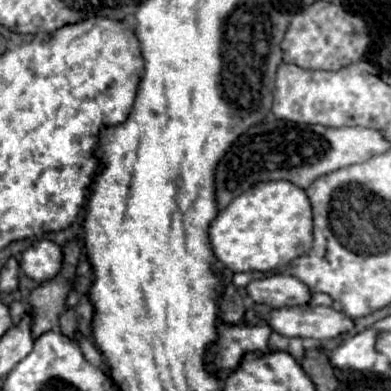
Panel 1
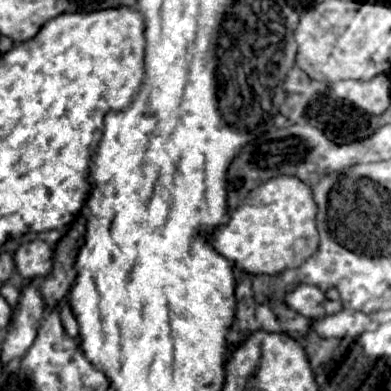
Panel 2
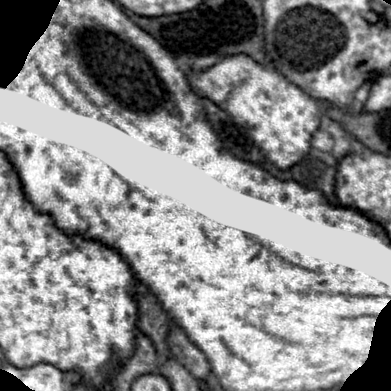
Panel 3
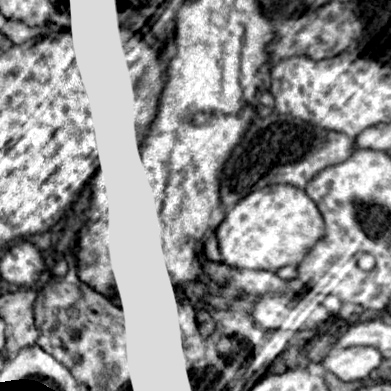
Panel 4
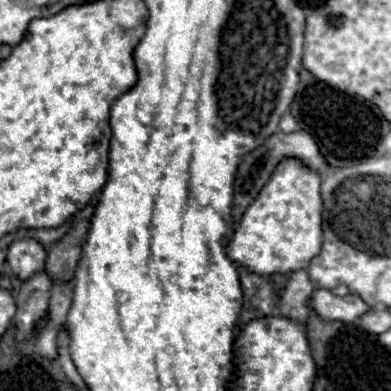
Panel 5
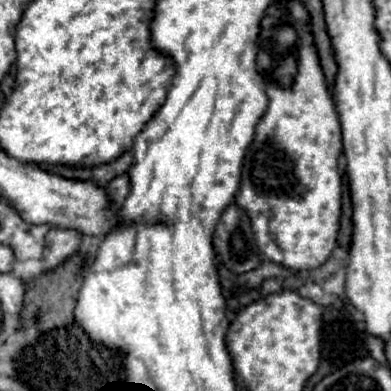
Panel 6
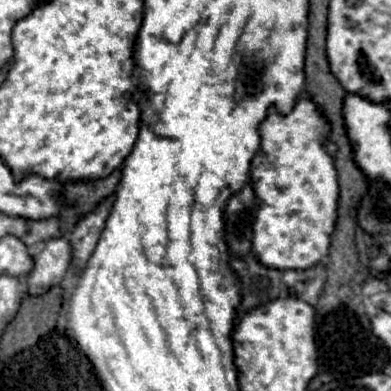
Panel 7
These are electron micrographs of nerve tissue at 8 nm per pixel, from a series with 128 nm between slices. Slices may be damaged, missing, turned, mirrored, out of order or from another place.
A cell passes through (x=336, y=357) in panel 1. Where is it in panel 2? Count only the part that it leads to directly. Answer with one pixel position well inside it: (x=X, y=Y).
(x=388, y=341)

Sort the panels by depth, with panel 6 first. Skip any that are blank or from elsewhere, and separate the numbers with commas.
6, 7, 3, 5, 2, 1, 4

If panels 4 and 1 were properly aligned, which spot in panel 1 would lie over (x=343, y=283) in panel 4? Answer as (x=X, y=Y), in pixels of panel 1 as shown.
(x=321, y=286)

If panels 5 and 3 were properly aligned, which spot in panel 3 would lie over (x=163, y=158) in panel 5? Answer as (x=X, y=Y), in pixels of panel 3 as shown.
(x=141, y=219)

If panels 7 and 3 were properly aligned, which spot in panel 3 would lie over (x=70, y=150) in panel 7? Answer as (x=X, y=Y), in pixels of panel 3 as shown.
(x=86, y=296)

